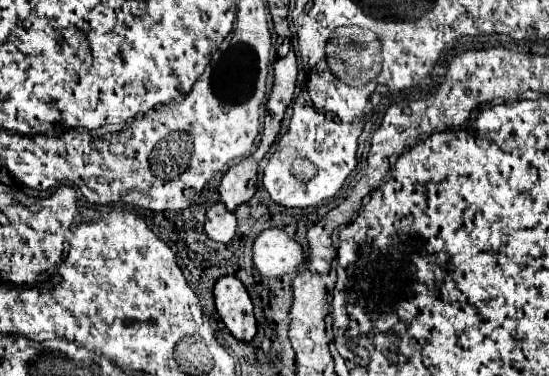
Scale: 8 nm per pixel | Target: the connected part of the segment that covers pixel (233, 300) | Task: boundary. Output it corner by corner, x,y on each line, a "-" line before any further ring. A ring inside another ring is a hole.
221,277
213,289
215,307
227,325
227,329
239,341
253,341
257,335
257,323
253,315
253,303
237,277

